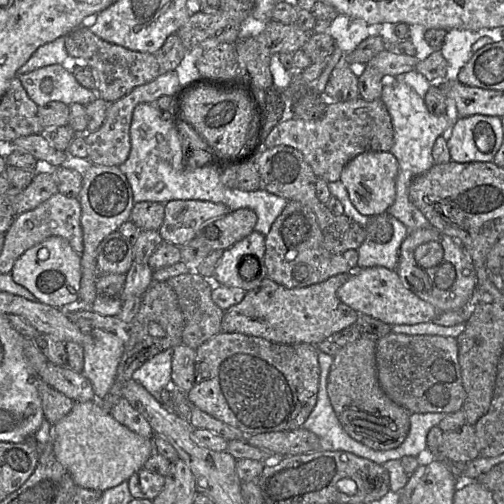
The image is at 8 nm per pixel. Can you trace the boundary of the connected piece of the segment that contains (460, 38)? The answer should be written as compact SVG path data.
M484 28L479 31L450 29L439 51L448 62L446 80L455 82L461 68L473 55L472 45L483 36L497 37L501 28Z

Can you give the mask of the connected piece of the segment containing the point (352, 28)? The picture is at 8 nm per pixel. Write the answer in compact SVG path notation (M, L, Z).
M339 14L330 24L327 31L335 41L335 50L326 59L326 67L315 81L309 83L310 89L323 94L326 84L333 69L345 62L345 56L353 51L363 40L380 36L386 43L394 43L400 40L395 34L395 24L385 22L369 24L358 18Z

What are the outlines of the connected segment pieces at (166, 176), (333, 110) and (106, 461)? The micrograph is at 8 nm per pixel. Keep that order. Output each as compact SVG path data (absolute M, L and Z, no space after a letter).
M140 103L133 110L131 150L127 160L118 167L128 179L134 203L151 201L165 204L171 200L206 200L223 203L231 211L249 208L257 215L255 230L267 235L288 200L263 188L244 191L224 186L220 180L220 170L203 166L208 159L203 145L199 143L190 146L185 139L180 140L173 120L165 120L161 114L161 110L152 103Z
M358 97L344 102L328 102L321 119L303 120L287 116L276 124L267 137L259 139L255 151L286 145L300 151L317 178L326 182L340 180L344 166L357 155L368 151L390 151L394 144L391 116L381 98L367 101Z
M99 400L75 402L71 411L52 426L51 439L57 460L71 475L77 486L103 492L128 480L135 472L141 470L155 452L153 440L142 437L120 424L105 411Z

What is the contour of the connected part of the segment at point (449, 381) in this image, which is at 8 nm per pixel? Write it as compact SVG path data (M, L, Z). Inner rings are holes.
M390 332L376 341L376 367L382 390L410 413L449 414L463 408L466 392L454 337Z

